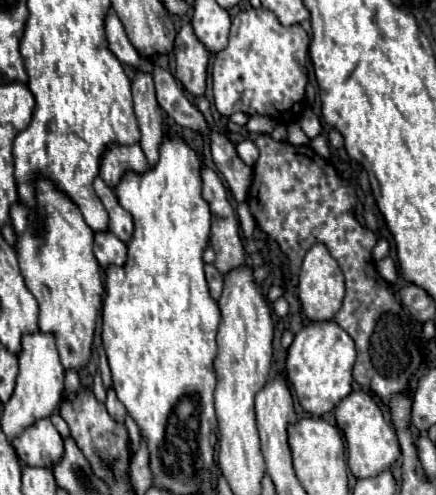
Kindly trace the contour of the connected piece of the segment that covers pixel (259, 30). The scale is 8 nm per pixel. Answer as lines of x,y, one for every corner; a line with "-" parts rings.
249,8
241,10
231,24
231,34
229,34
229,44
227,48
219,50
215,54
213,62
213,96
215,96
215,106
221,114
231,116
233,112
245,112
247,116
261,114
273,118
277,124
293,124
303,112
303,98
305,98
305,88
309,84
307,78
307,52
309,52
309,34
299,26
283,26
277,16
267,10
267,8

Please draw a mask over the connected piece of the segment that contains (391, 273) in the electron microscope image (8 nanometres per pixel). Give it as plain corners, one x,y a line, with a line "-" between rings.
391,256
379,260
379,262
377,262
377,270
379,270
379,274
381,274
389,284
395,284
395,280
397,280
397,268
395,268
395,262
393,262

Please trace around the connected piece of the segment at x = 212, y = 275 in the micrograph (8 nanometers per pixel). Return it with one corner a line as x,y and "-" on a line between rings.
207,264
205,266
205,276
207,276
211,298
217,300
221,296
221,290
223,290
223,274
213,264

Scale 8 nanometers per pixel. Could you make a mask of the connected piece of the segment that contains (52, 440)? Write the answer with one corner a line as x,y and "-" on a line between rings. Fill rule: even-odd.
49,418
35,420
27,426
21,436
13,438
13,448
23,464
31,466
47,466
51,468
55,460
63,454
61,434
55,430

